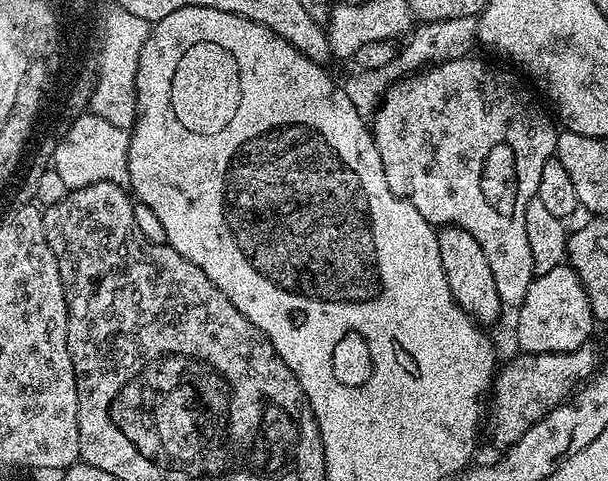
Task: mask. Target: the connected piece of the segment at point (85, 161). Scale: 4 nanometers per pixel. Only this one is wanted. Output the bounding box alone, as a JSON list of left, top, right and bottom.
[52,112,130,189]

